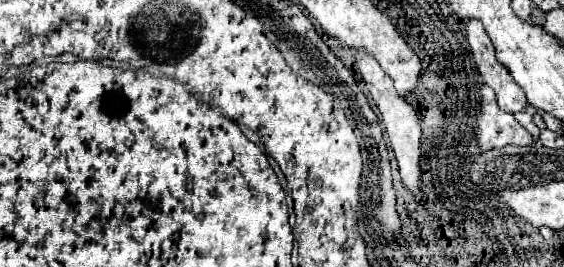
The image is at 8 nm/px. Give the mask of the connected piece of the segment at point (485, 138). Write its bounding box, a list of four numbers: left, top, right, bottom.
[476,86,532,150]

